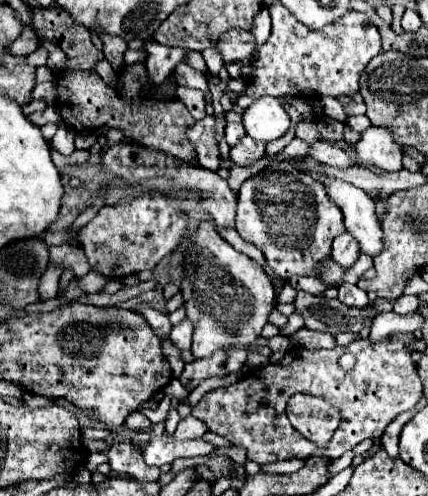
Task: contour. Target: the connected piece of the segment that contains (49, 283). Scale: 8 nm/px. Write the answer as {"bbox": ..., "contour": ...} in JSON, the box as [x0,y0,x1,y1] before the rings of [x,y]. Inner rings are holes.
{"bbox":[39,268,61,300],"contour":[[[49,268],[39,282],[39,300],[49,300],[57,296],[57,286],[59,286],[59,276],[61,268]]]}

